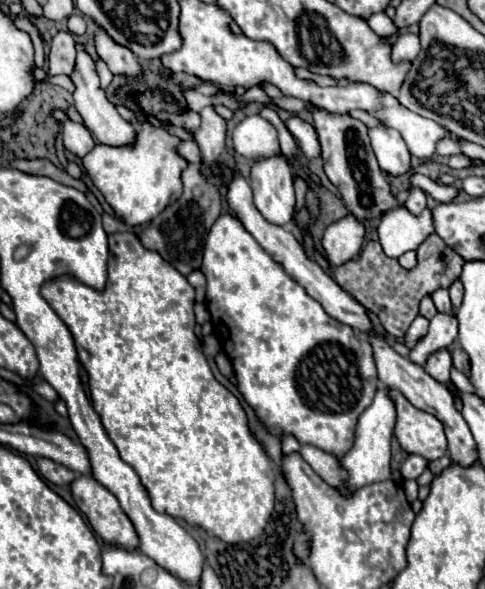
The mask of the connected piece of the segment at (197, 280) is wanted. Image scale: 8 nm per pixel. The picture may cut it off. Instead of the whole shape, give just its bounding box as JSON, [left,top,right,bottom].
[187,270,205,302]

